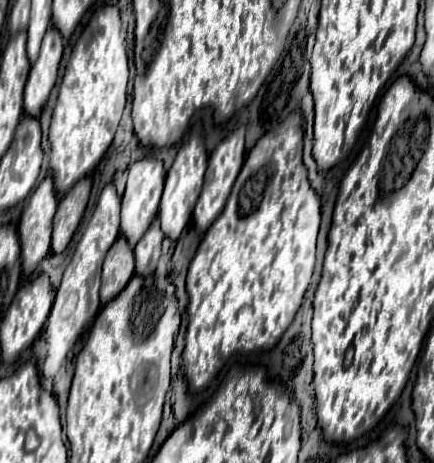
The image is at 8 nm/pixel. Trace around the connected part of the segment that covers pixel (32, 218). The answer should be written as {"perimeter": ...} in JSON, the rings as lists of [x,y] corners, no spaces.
{"perimeter":[[[45,178],[35,192],[31,194],[21,222],[19,222],[19,238],[21,238],[21,260],[23,274],[29,278],[39,262],[51,254],[51,222],[57,210],[57,194],[53,186],[53,178]]]}

